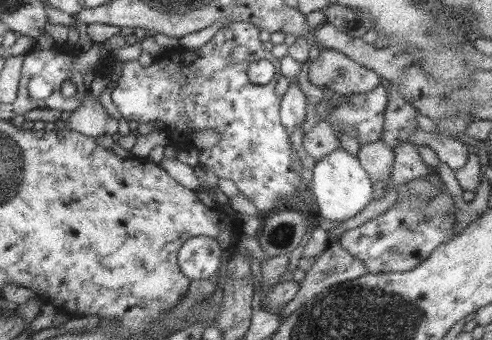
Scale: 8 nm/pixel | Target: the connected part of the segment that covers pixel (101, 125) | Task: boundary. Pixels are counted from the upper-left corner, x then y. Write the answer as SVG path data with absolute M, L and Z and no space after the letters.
M89 91L66 122L67 129L91 138L101 136L101 134L113 137L117 135L117 121L109 117L107 110L101 106L99 98L94 97Z

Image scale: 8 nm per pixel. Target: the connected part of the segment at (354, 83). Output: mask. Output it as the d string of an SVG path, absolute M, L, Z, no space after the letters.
M327 50L321 51L317 58L310 61L307 80L317 88L329 88L343 96L365 93L380 84L379 75L372 70L349 60L343 54Z

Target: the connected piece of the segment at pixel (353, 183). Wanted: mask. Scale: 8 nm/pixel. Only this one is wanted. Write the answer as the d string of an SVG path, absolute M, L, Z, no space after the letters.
M341 147L315 160L309 186L314 199L314 213L318 221L324 225L333 220L344 221L353 218L373 198L373 185L357 156L345 152Z

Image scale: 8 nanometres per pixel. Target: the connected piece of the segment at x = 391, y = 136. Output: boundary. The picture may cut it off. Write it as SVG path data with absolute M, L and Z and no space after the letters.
M391 85L387 94L387 104L384 108L383 126L380 140L393 149L397 142L407 141L409 134L415 130L415 108L401 98L395 85Z

